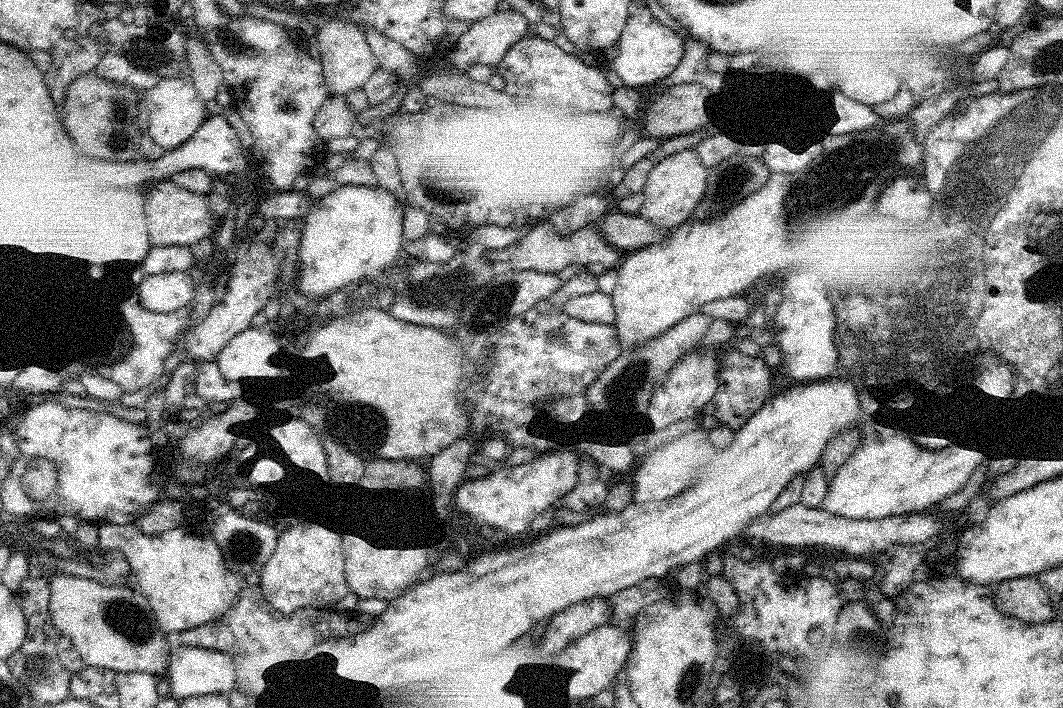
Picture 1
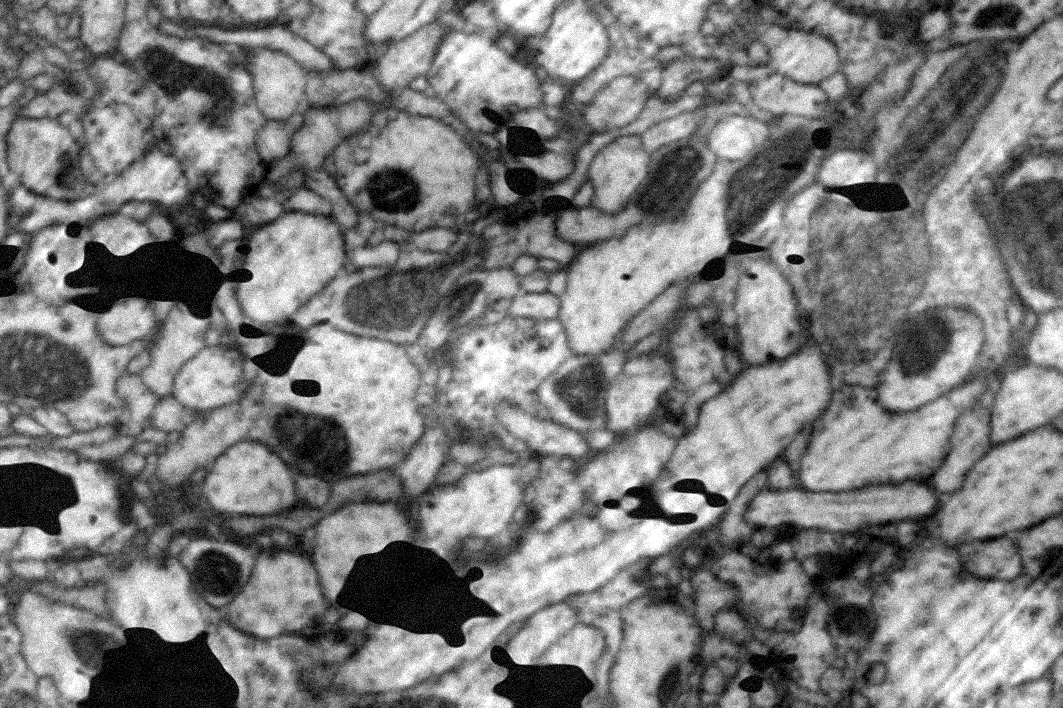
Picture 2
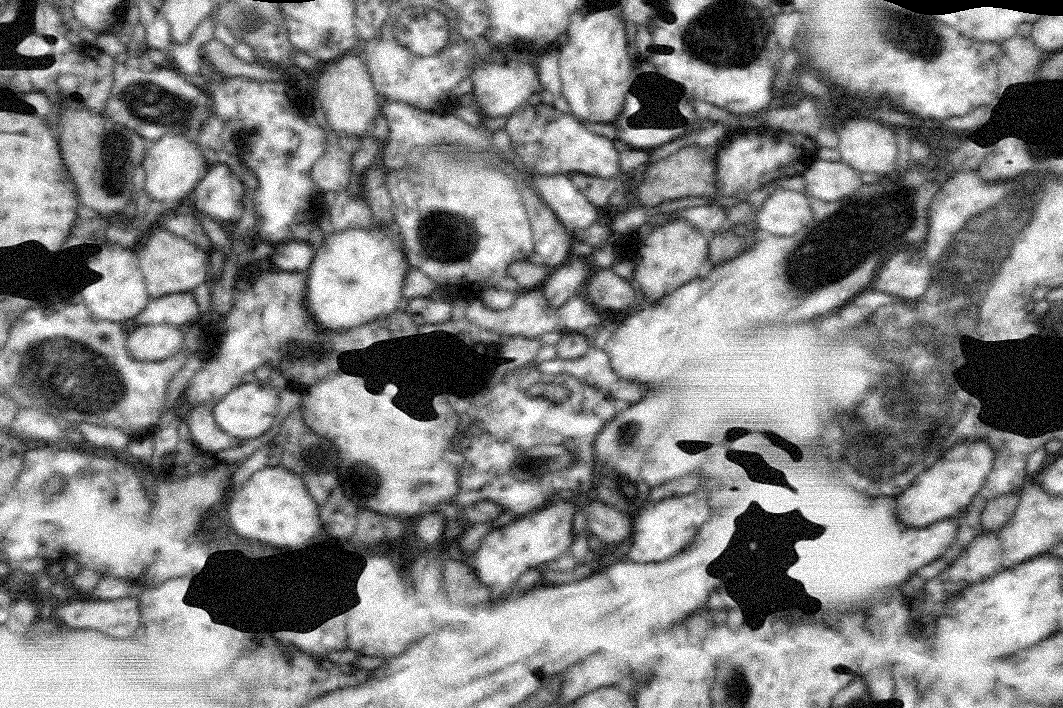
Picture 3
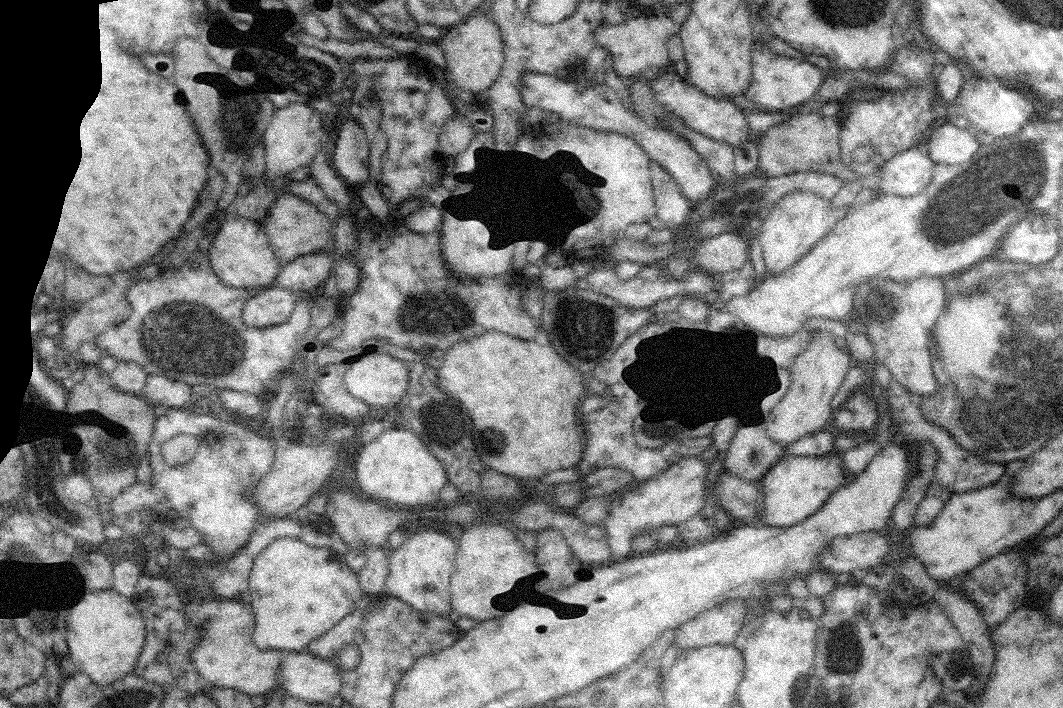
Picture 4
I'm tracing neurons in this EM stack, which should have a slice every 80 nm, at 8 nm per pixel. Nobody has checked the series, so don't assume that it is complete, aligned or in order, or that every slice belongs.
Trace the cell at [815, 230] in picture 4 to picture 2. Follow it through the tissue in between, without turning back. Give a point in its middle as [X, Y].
[617, 169]

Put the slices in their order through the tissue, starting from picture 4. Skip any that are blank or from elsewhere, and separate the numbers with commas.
4, 3, 1, 2

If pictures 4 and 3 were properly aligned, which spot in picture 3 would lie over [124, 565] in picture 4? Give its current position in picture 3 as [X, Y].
[19, 605]

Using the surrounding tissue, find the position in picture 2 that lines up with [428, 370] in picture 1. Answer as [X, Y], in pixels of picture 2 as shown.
[388, 382]

